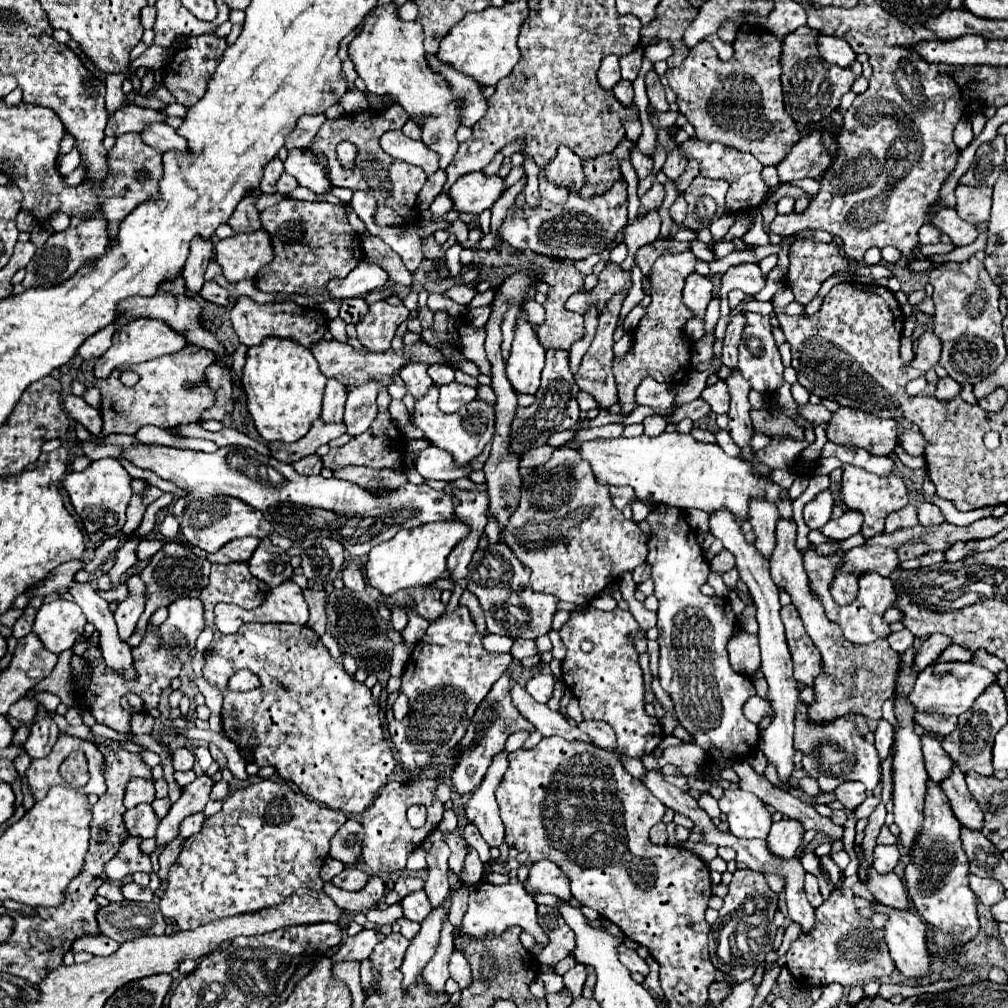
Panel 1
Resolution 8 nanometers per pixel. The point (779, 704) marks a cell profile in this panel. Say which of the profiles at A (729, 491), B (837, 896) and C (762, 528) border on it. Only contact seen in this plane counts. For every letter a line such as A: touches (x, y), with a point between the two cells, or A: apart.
A: touches (729, 512)
B: apart
C: touches (760, 553)

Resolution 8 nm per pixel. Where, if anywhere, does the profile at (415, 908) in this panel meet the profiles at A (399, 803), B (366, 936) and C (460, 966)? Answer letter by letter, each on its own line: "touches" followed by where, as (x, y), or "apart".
A: apart
B: apart
C: apart

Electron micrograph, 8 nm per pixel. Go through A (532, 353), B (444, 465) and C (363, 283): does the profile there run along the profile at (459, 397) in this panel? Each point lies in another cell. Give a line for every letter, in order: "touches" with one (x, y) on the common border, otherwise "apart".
A: apart
B: apart
C: apart

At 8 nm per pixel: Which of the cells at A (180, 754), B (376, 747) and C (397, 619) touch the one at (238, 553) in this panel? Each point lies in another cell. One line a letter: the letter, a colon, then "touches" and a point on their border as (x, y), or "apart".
A: apart
B: touches (230, 562)
C: apart

